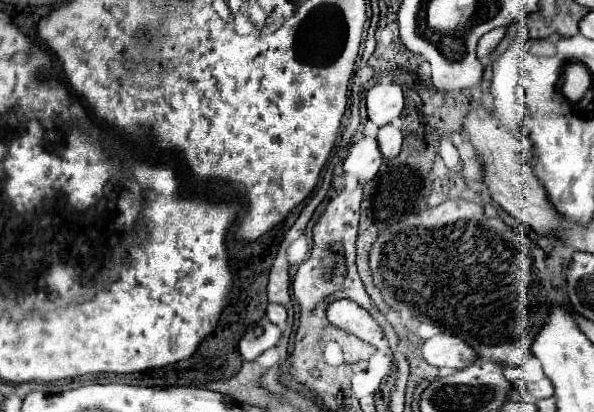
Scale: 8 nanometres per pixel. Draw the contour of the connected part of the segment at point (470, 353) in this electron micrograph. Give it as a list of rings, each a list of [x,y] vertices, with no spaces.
[[[437,334],[425,340],[421,348],[421,356],[431,366],[451,368],[451,370],[467,368],[477,360],[475,350],[469,344],[465,344],[461,338],[451,334]]]

